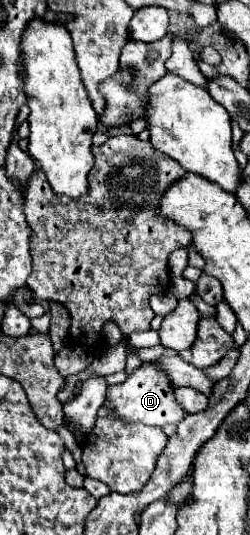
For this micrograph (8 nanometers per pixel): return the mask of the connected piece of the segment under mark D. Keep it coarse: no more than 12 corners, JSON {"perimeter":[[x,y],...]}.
{"perimeter":[[148,363],[110,385],[98,417],[164,427],[186,411]]}

